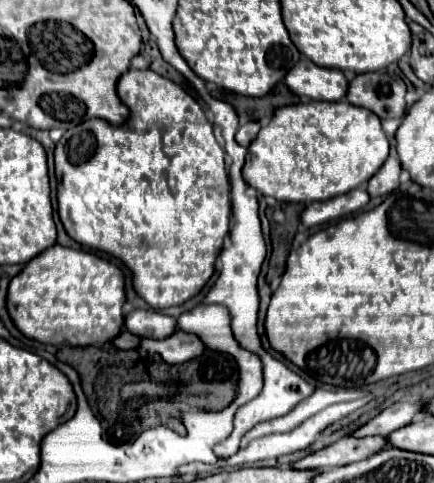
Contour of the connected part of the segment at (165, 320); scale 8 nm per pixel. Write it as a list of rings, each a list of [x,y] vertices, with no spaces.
[[[133,310],[125,314],[125,328],[141,338],[163,338],[177,328],[175,318],[155,310]]]

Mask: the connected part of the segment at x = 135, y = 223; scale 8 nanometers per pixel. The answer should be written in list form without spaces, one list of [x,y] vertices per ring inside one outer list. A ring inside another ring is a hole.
[[[127,70],[119,82],[117,82],[117,96],[121,102],[129,108],[131,116],[121,126],[111,126],[105,120],[93,118],[85,120],[73,128],[69,128],[63,138],[55,146],[55,176],[57,176],[57,206],[59,206],[59,218],[63,222],[65,232],[81,244],[87,244],[91,248],[103,250],[115,258],[119,258],[133,274],[133,288],[137,296],[141,296],[147,304],[153,304],[151,308],[169,308],[179,306],[193,298],[205,282],[211,278],[215,270],[217,254],[223,246],[223,236],[229,232],[229,214],[231,214],[231,202],[229,202],[229,178],[225,164],[225,151],[213,136],[213,124],[205,118],[201,106],[193,96],[189,96],[181,86],[175,82],[159,76],[153,70]]]

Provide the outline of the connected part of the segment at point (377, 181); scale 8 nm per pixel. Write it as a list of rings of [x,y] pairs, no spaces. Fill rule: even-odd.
[[[389,156],[385,160],[385,164],[369,178],[369,182],[367,182],[369,196],[383,196],[383,194],[393,192],[399,186],[399,174],[401,174],[399,160]]]

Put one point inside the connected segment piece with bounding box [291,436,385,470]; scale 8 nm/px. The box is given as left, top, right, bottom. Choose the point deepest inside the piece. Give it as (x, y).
(344, 451)

